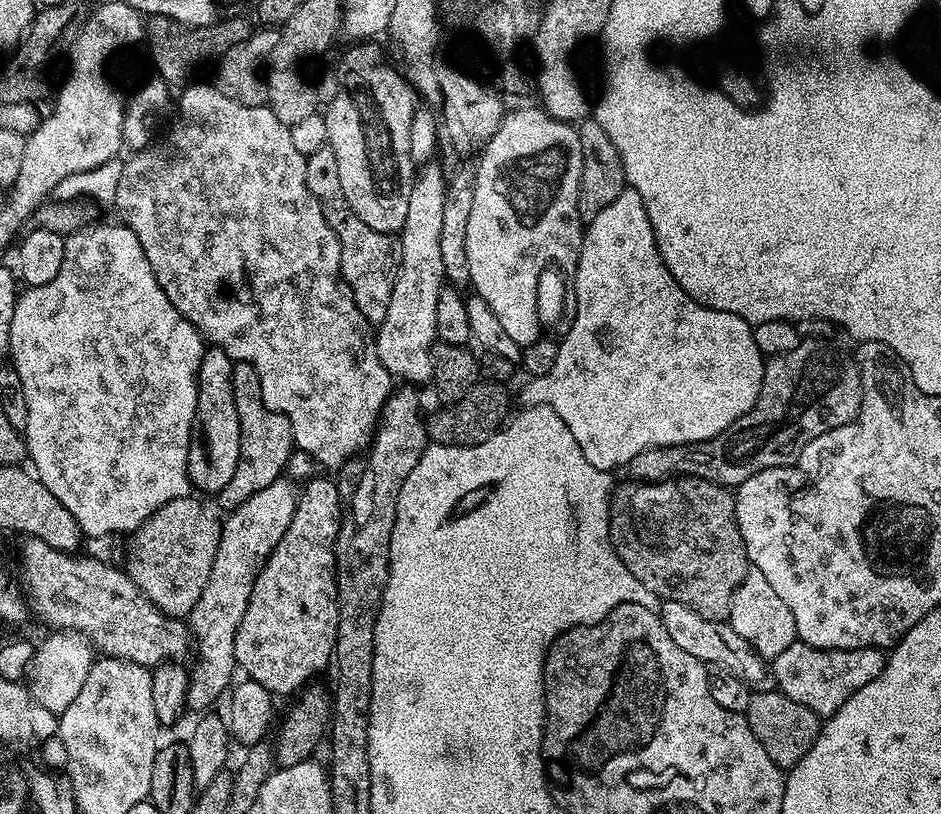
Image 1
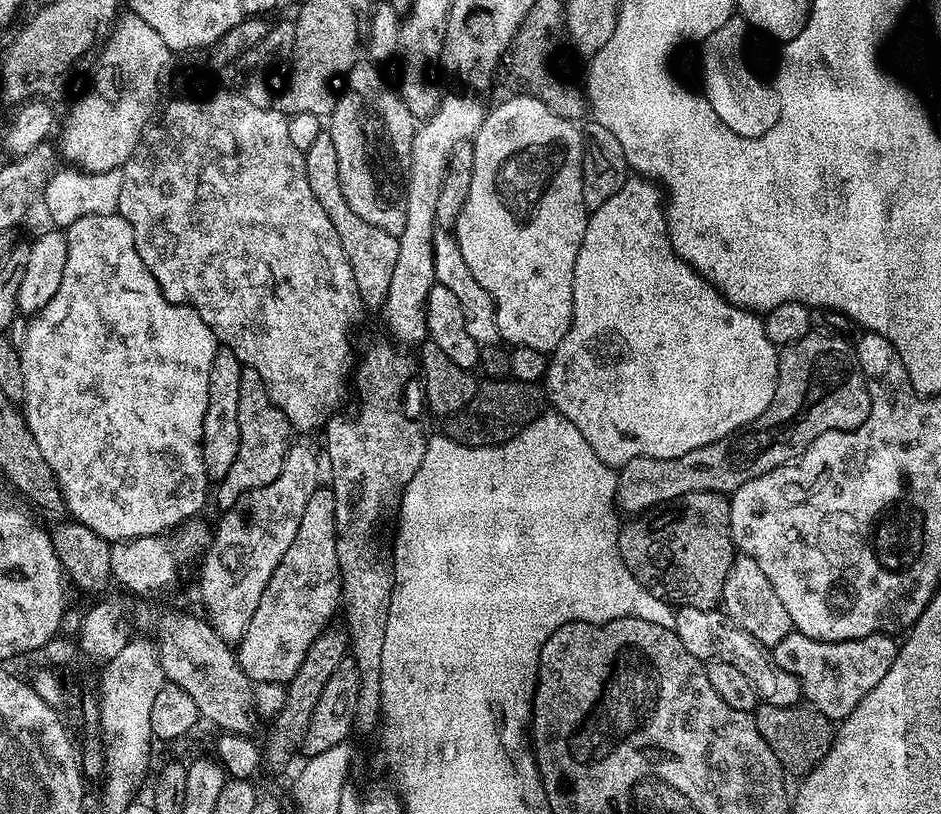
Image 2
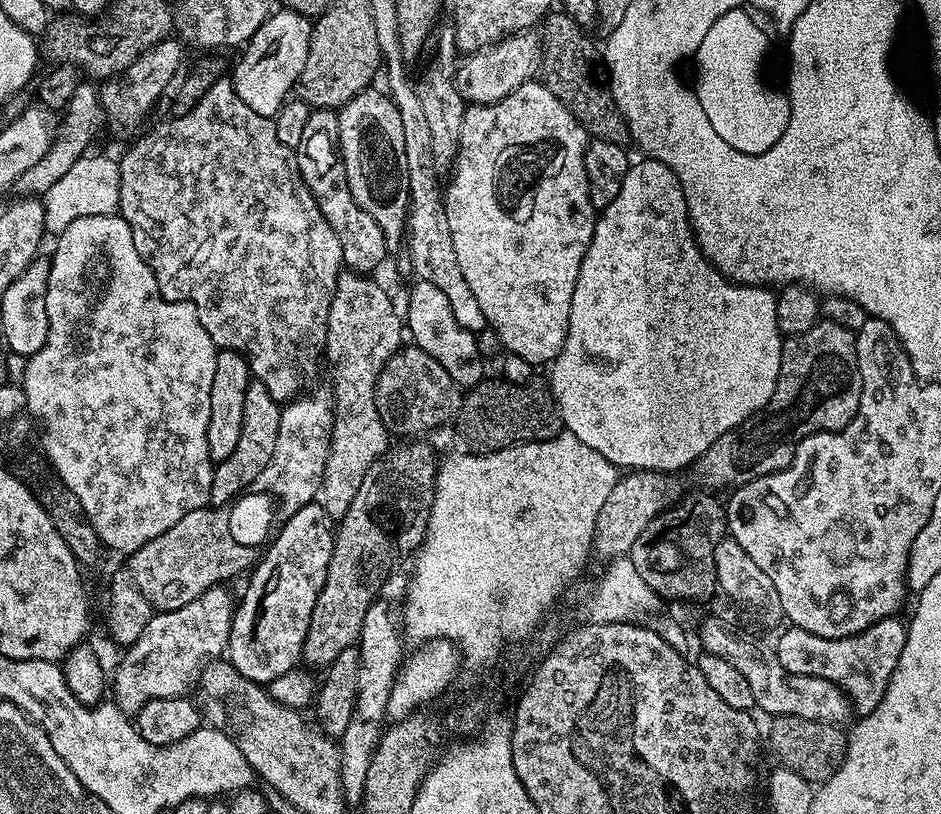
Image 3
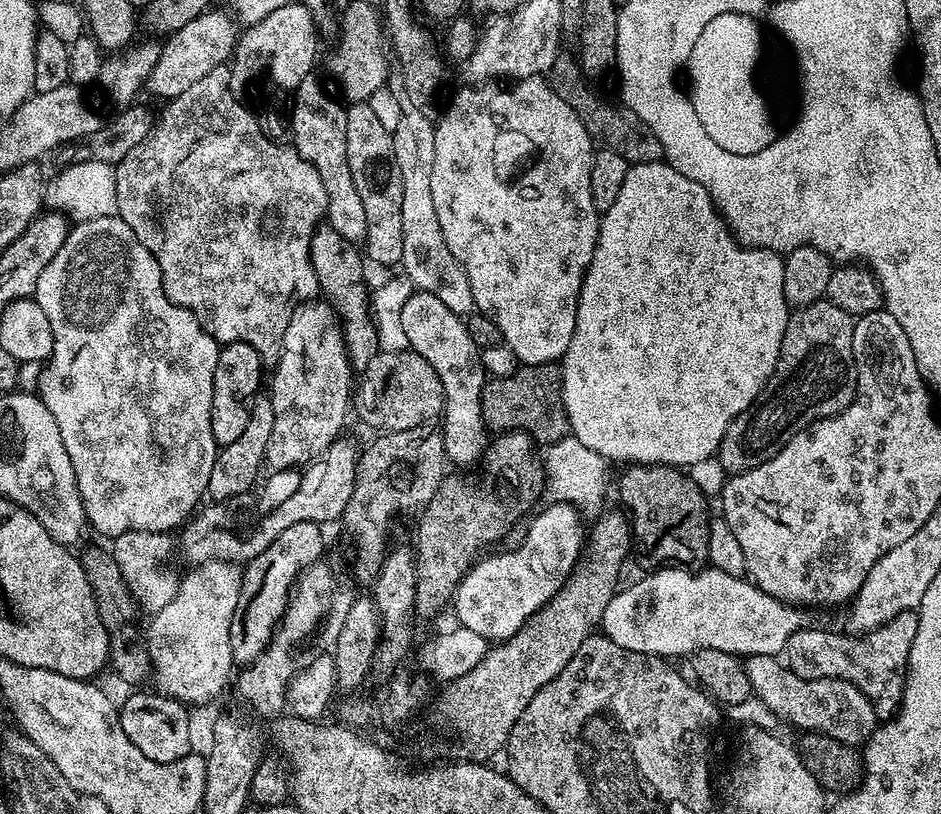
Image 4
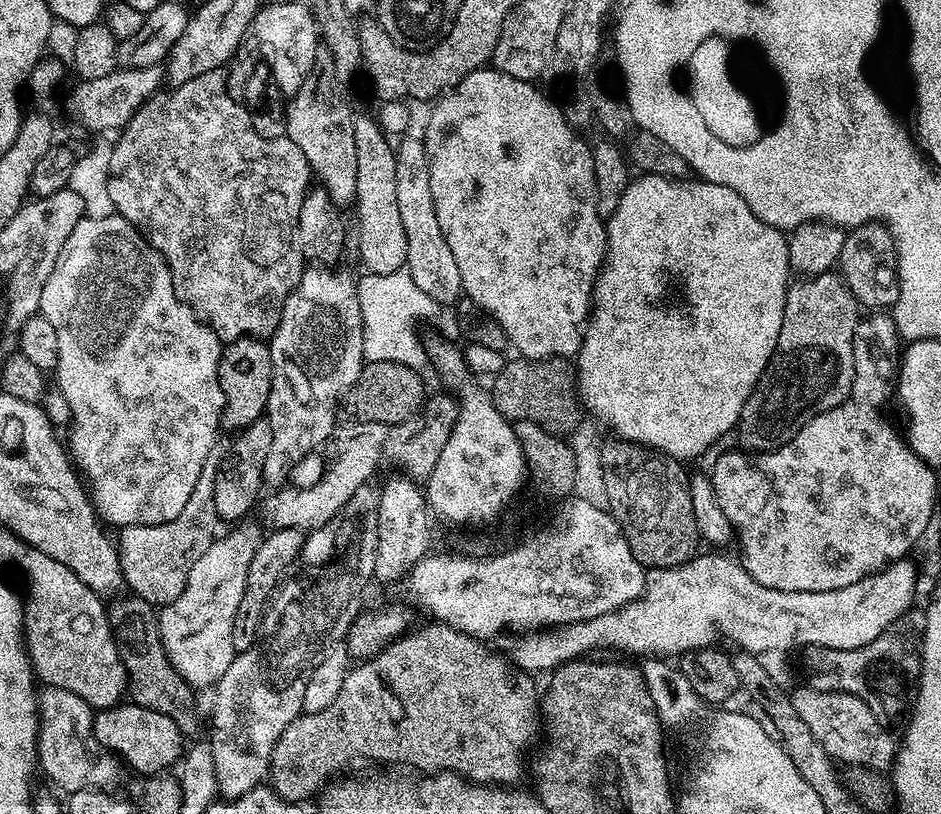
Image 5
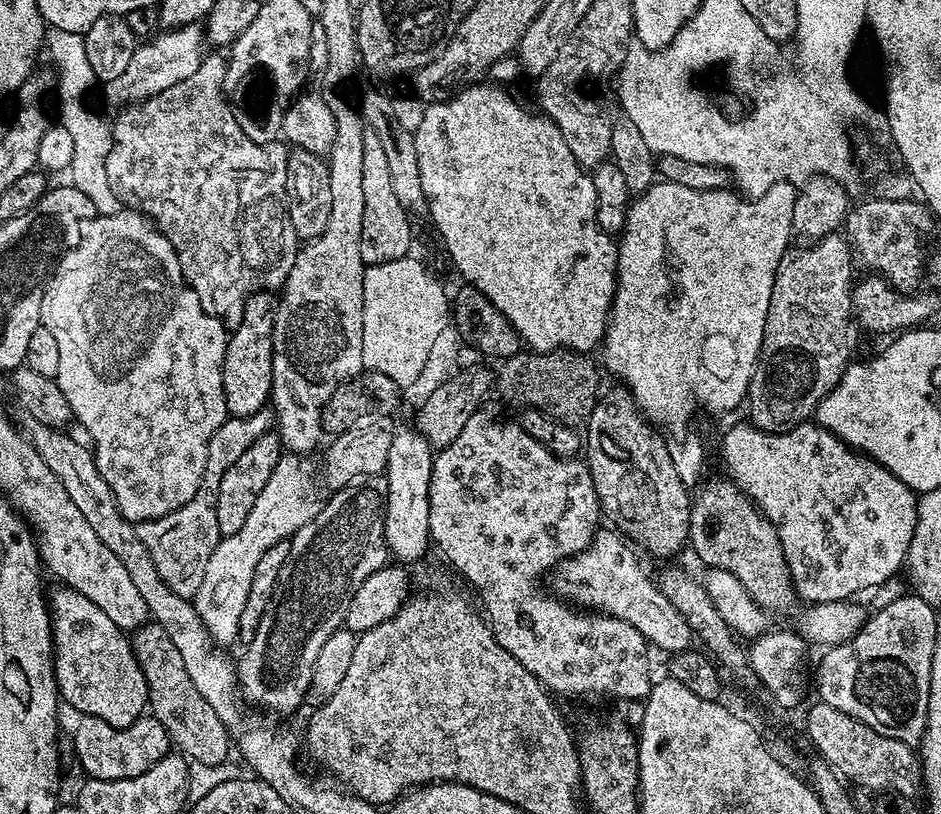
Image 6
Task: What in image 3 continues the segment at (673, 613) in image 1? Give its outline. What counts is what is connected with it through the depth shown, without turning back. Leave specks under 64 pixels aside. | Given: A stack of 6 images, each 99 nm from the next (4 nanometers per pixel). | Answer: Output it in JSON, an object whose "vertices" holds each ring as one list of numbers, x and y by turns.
{"vertices":[[708,620,698,631,698,644,707,655,726,658,742,673,750,691,754,694,754,702,759,711,769,712,769,717,797,716,811,720,827,720,837,726,843,725,844,719,853,715,852,703,842,689,834,686,834,682,826,682,826,678,814,678,806,674,790,674,782,662,778,662,775,651,771,647,763,648,756,640,727,628,720,620]]}

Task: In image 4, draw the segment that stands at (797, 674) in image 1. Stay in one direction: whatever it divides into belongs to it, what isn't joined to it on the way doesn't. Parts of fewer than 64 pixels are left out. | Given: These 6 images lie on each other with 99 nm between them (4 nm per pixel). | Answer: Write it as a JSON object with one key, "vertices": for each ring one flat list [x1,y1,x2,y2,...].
{"vertices":[[916,610,903,612,872,632,844,636,822,628,802,627,788,640,786,663,791,672,798,674,798,678,850,682,866,694,877,721,891,720,900,711,900,703,904,700,910,646,914,642,914,634,918,634,919,617]]}

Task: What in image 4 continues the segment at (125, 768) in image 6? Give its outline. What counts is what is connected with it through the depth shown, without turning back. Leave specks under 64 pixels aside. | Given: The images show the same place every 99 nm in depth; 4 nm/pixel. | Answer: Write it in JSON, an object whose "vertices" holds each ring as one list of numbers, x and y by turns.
{"vertices":[[144,690,133,691,136,693,118,708,120,725,126,738,130,738,130,742,134,742,134,746,138,746,138,750,142,750,142,754,146,754,146,758,154,762,165,764,189,755,191,748,188,747,192,744,192,720,188,717,189,709,179,700,165,696,159,691,140,691]]}

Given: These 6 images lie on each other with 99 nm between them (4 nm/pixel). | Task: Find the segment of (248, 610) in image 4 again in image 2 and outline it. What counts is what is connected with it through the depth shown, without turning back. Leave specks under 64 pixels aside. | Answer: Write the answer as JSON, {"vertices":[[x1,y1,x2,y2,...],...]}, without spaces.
{"vertices":[[321,486,314,494,310,494,310,502,306,502,306,510,298,522,298,534,294,534,294,542,290,542,290,550,278,562,274,574,270,574,270,582,266,582,266,590,262,590,262,602,258,602,258,610,254,610,254,618,244,631,238,645,240,669,249,680,255,682,274,682,284,684,294,678,298,666,302,666,302,658,306,658,306,650,314,642,318,634,329,627,332,615,337,615,338,605,342,600,340,591,340,567,338,566,338,520,336,524,336,496,331,487]]}

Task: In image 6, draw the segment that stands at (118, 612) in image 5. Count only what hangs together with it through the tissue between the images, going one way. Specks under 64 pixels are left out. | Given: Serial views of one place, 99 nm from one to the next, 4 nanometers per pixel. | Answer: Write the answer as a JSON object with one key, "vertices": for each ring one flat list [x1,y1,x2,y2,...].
{"vertices":[[149,622,135,629,130,636,132,650,138,658,138,666,142,666,142,674,148,683,148,701,150,703,151,715,168,731,168,739,173,745,176,744,181,753,189,761,206,763,207,766,217,764,229,759,230,751,234,748,234,741,228,728,214,714,214,706,198,694,198,686,190,678,186,670,186,662,182,662,182,653,178,646,162,630,162,626,155,622]]}

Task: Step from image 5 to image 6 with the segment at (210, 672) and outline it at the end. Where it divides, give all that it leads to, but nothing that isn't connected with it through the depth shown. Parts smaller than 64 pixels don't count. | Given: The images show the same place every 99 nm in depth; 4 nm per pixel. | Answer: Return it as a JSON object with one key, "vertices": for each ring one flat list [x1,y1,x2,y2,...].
{"vertices":[[304,454,281,455,278,466,274,466,274,474,270,474,266,486,262,486,262,494,254,498,254,507,250,509,245,525,235,534,221,536,218,546,214,546,214,554,210,556,210,562,206,564,206,574,202,576,202,586,198,586,198,594,194,598,198,614,206,626,213,645,224,646,220,644,232,644,238,640,242,609,246,606,246,598,250,598,250,582,254,582,254,569,262,559,262,554,266,554,266,550,270,550,270,546,278,542,291,541,293,534,302,530,306,522,310,522,320,513,322,496,320,500,320,492,316,489,318,468,308,460,311,459]]}

